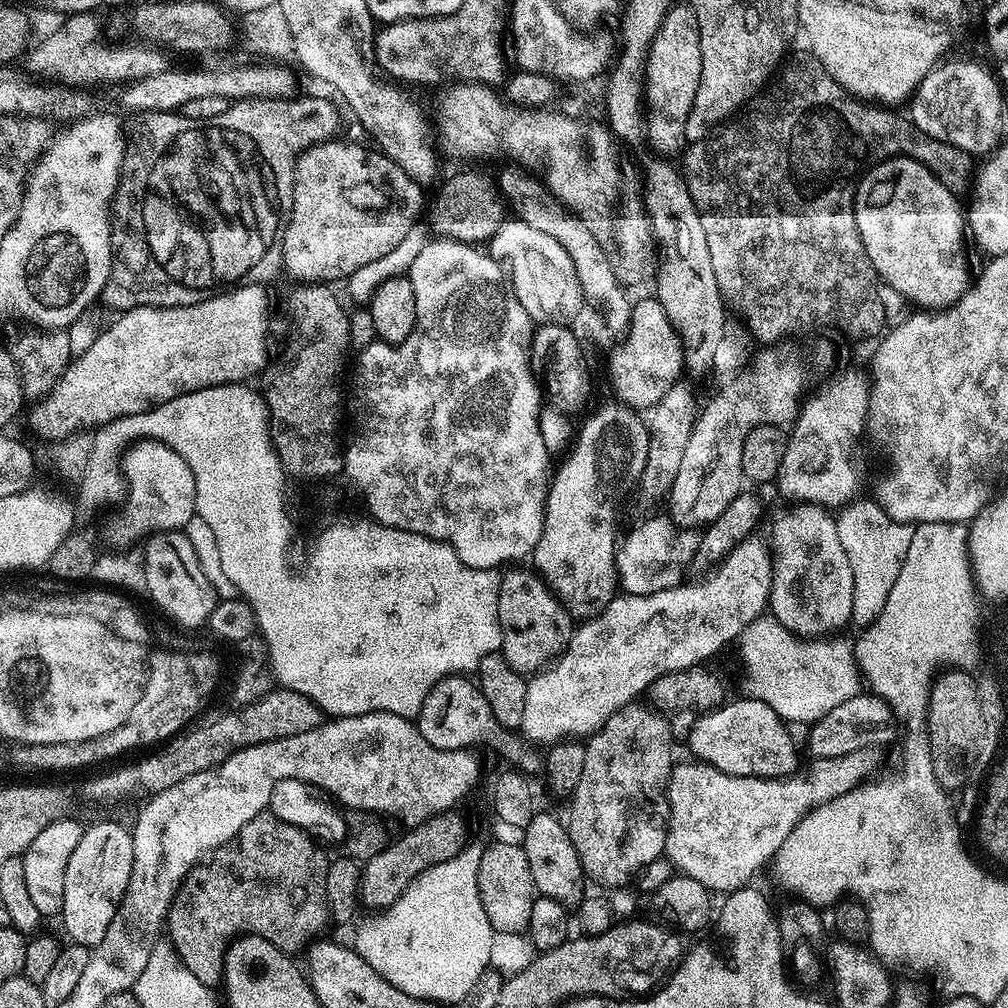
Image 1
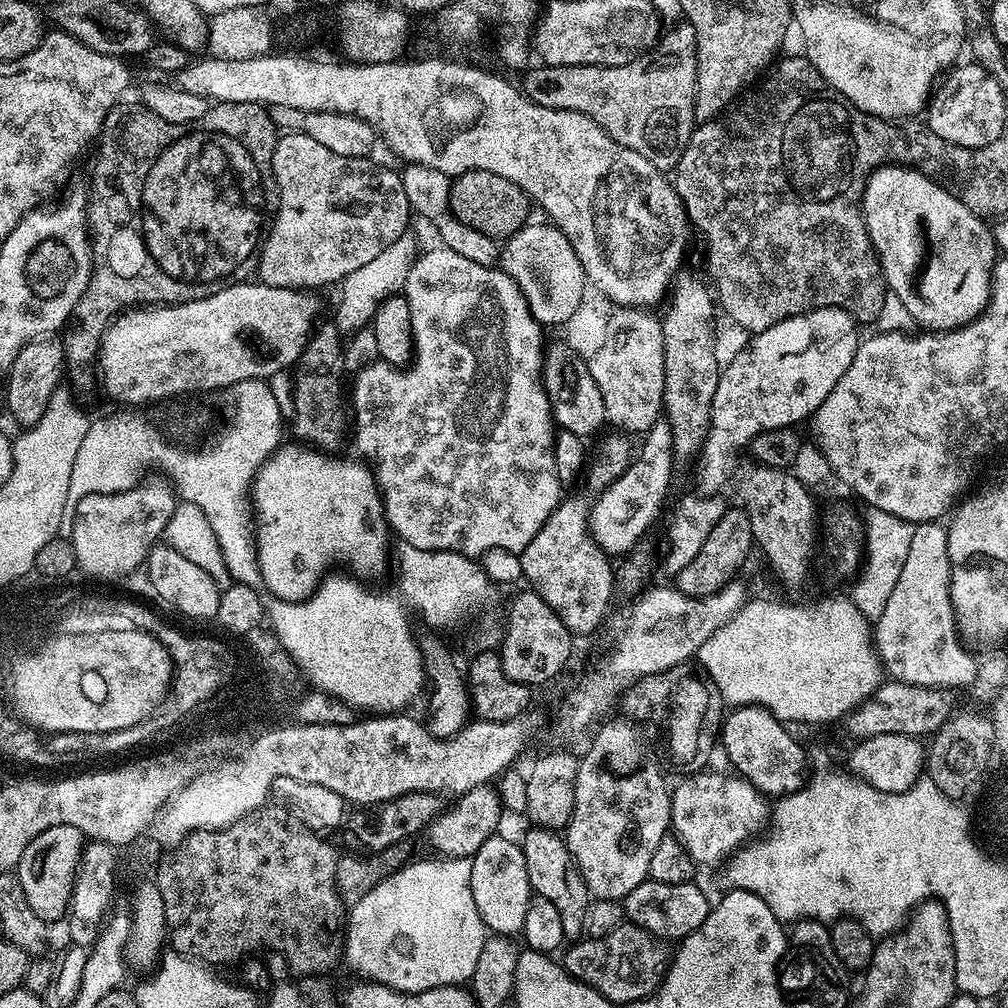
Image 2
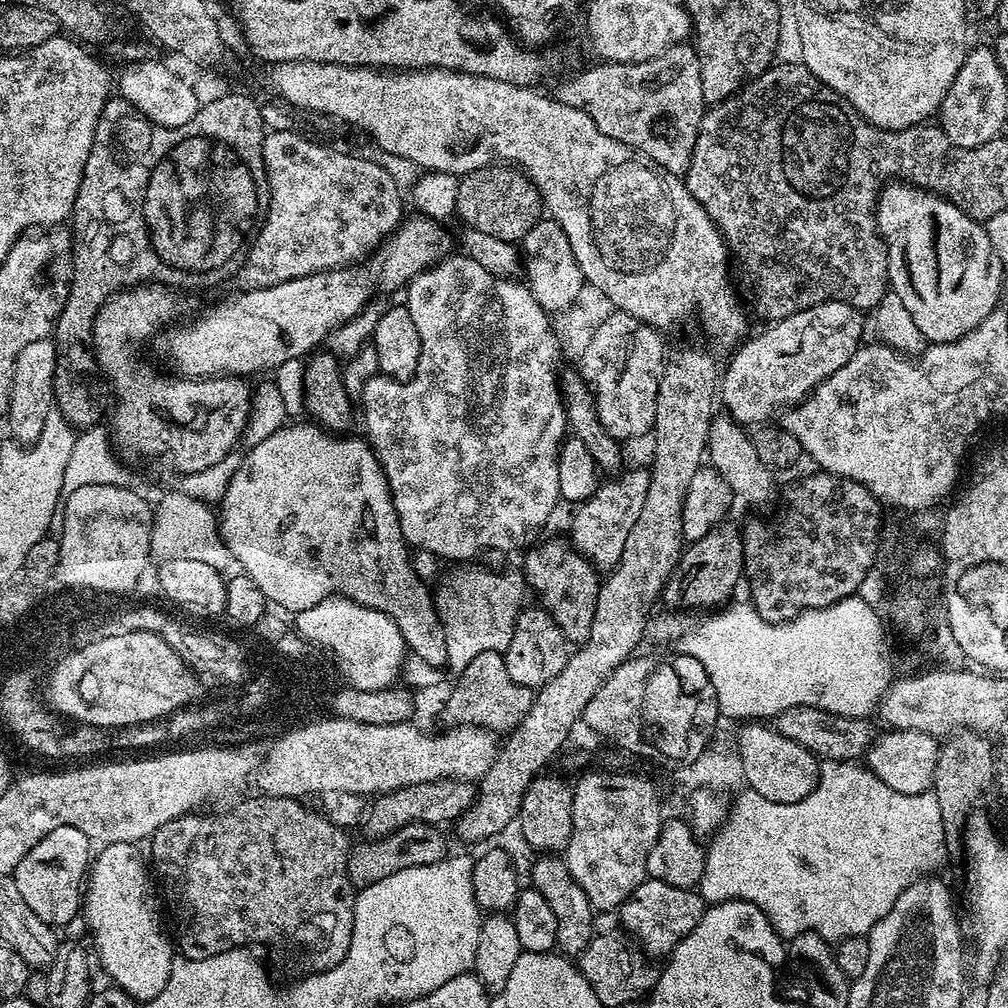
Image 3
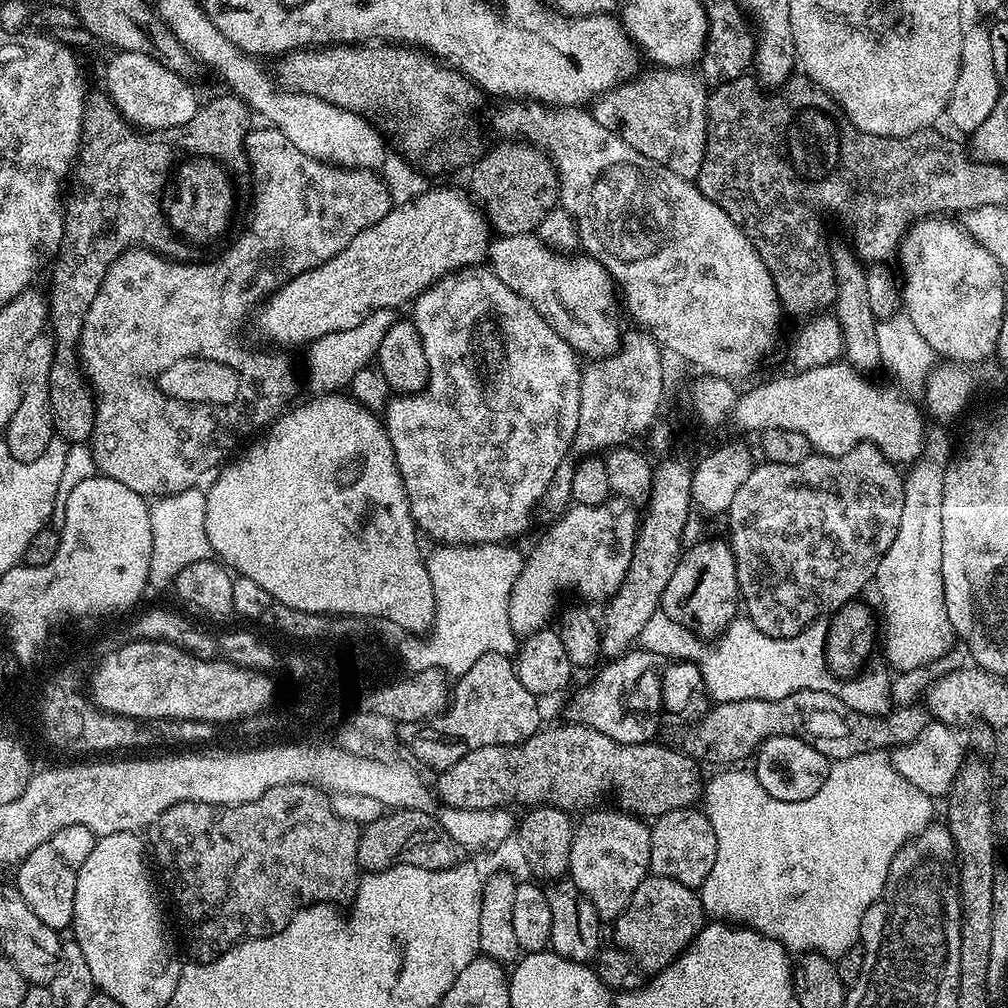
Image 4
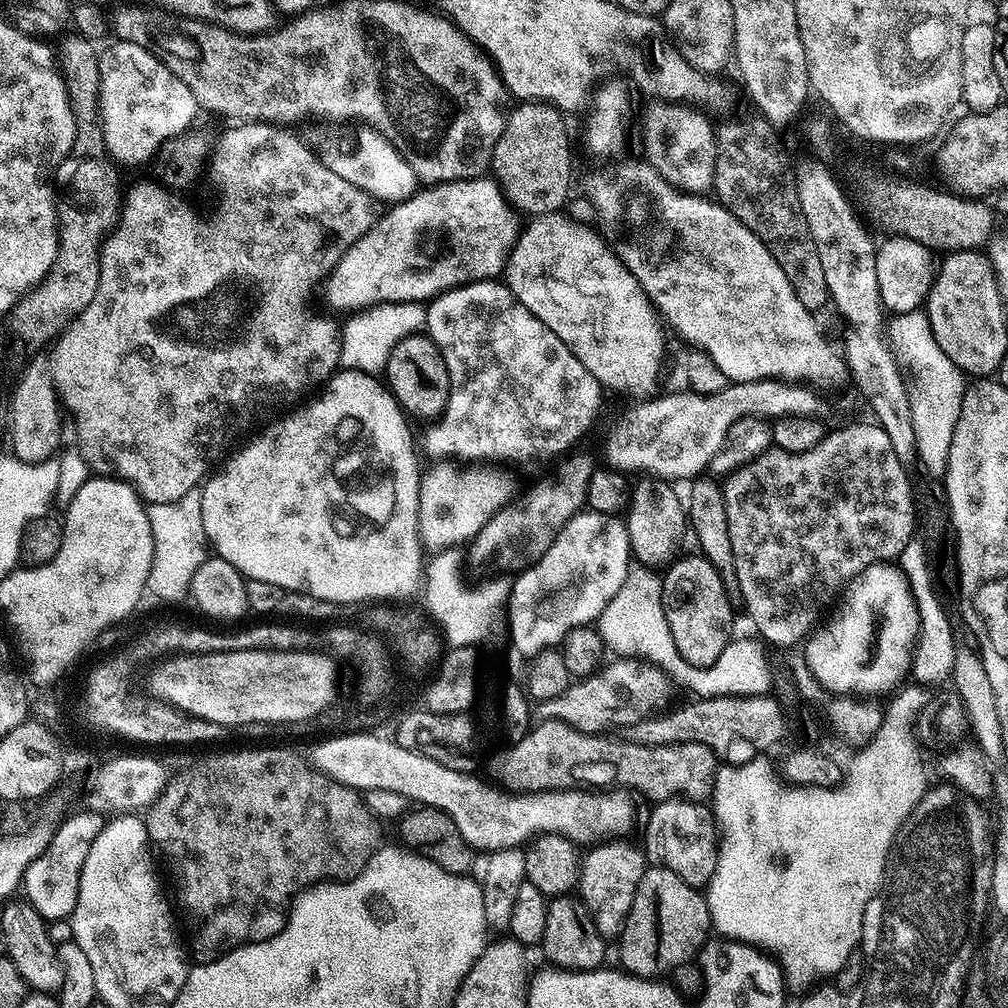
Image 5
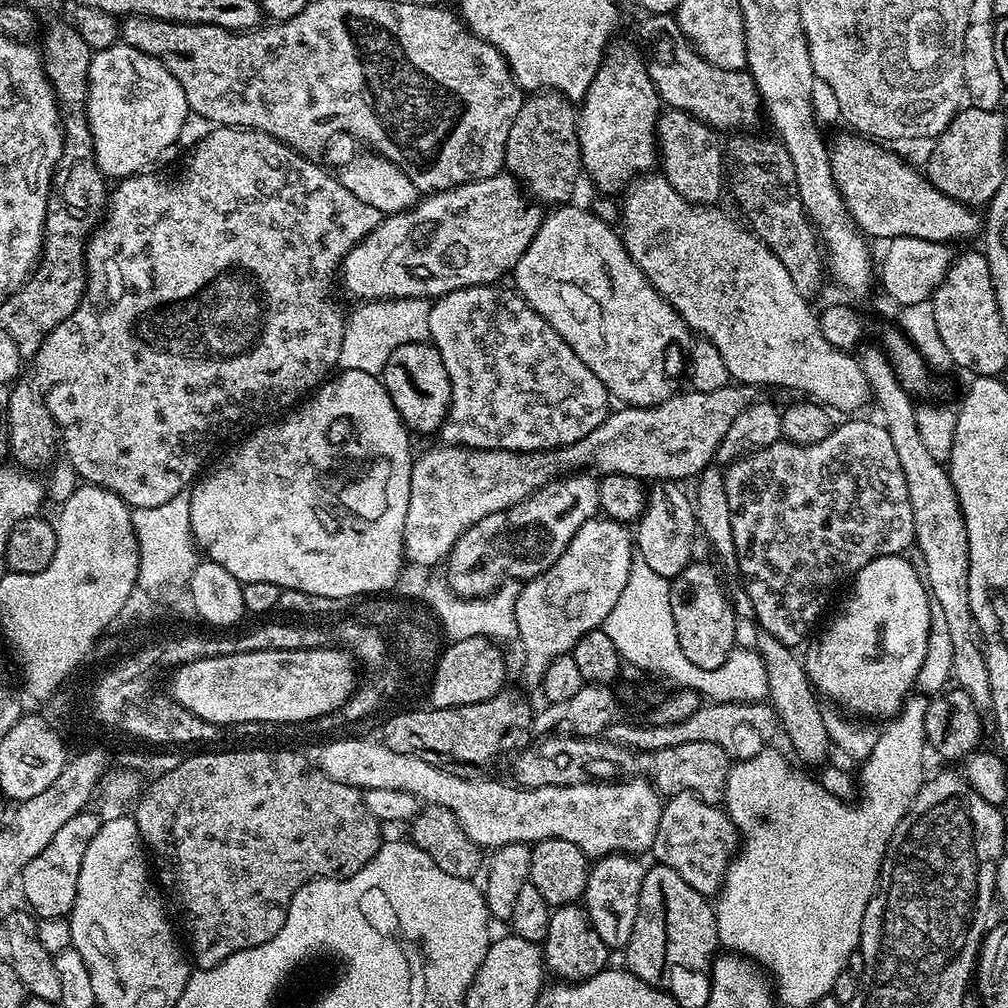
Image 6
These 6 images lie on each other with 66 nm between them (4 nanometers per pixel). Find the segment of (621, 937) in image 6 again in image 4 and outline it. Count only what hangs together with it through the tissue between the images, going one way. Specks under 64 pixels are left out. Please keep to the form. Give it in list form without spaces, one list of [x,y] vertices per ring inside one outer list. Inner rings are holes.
[[[600,808],[590,813],[581,824],[579,821],[572,838],[568,876],[604,922],[622,915],[634,890],[650,875],[651,827],[639,815],[621,811]]]

